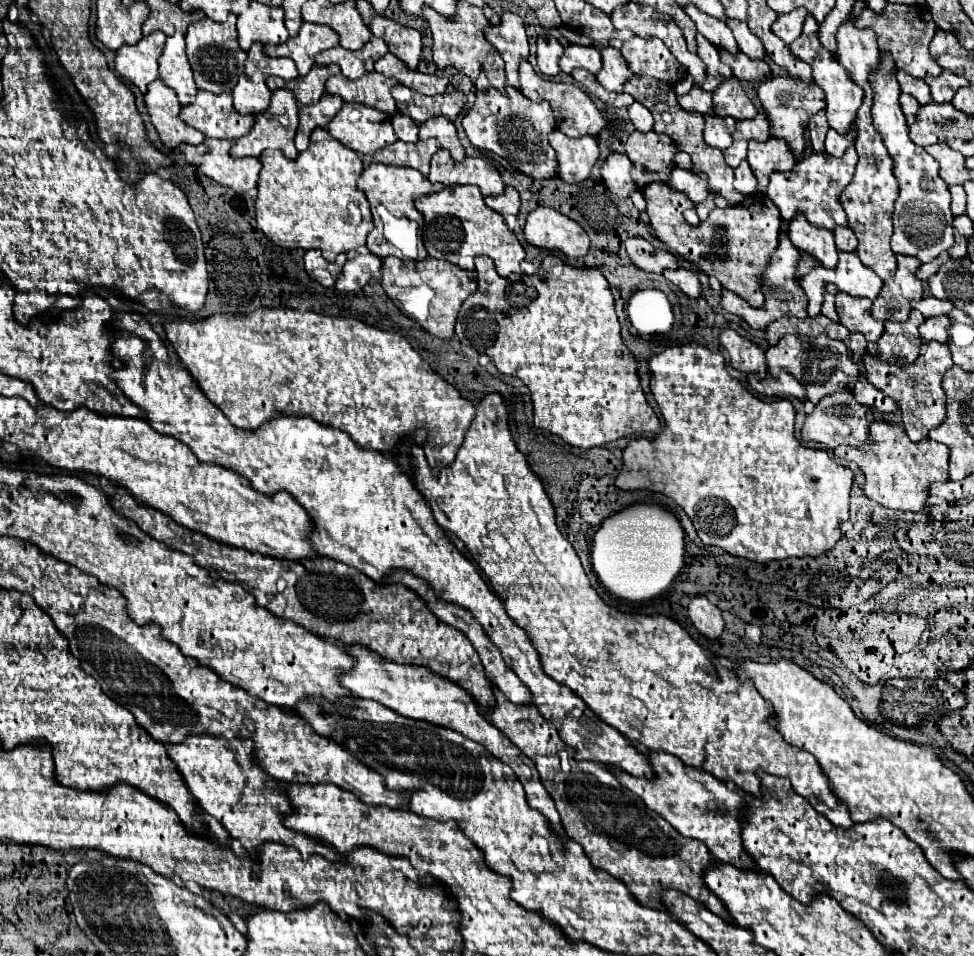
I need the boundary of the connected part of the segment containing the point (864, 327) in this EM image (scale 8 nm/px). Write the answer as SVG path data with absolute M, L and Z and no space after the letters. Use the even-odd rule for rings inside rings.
M836 293L836 313L842 325L848 327L850 333L862 333L866 341L876 343L884 331L884 321L878 321L870 313L872 301L850 297L846 293Z

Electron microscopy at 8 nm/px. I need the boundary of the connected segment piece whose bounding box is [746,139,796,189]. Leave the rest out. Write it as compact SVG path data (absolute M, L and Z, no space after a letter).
M768 139L764 143L750 141L746 161L762 189L768 187L768 177L774 171L788 171L796 163L784 139Z

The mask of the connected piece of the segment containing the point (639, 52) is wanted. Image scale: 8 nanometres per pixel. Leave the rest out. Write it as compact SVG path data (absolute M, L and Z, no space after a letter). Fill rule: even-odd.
M632 37L622 43L620 51L628 61L630 71L636 75L650 75L670 85L676 85L682 77L686 77L686 69L674 59L660 39Z

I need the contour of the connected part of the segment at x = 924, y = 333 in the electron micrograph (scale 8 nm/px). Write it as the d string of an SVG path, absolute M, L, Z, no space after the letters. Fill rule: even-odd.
M946 315L926 319L920 325L920 339L922 339L922 343L928 343L928 341L946 343L948 341L948 327L950 327L950 319Z

